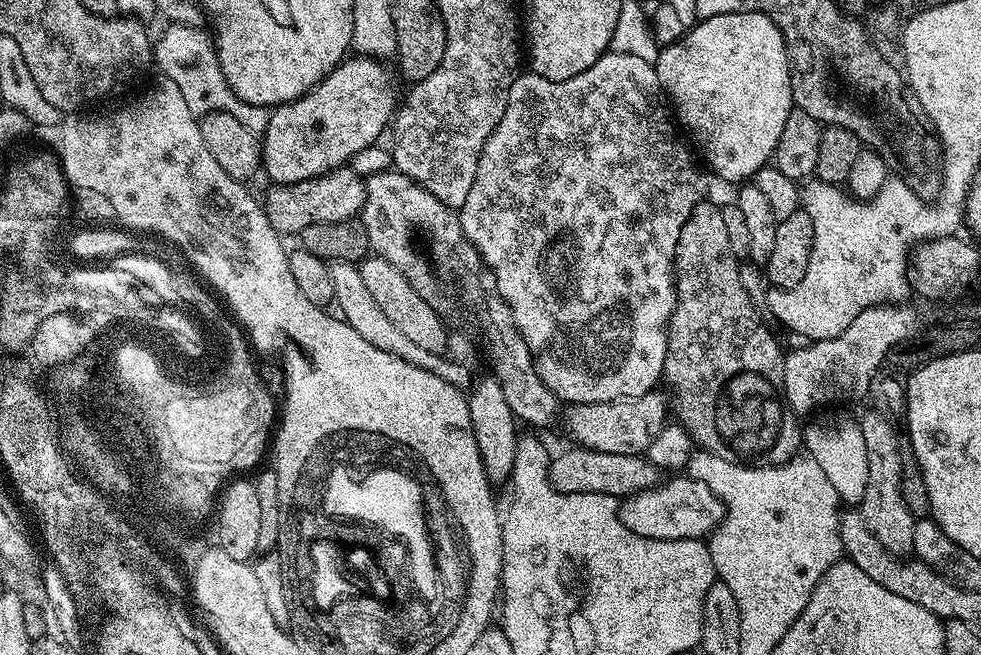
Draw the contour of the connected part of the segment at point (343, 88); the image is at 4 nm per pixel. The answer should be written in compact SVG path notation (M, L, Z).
M353 55L341 60L339 66L323 82L315 84L305 96L273 107L268 117L268 128L262 133L263 175L268 175L273 185L302 182L306 178L345 167L359 152L366 151L383 134L384 127L386 132L398 108L398 96L396 100L392 80L384 67L381 61L373 57Z

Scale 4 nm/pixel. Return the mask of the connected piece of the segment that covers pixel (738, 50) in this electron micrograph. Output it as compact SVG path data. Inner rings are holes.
M741 10L736 13L720 14L718 17L706 18L695 24L693 28L687 29L681 35L680 39L661 47L660 57L654 65L656 69L656 77L660 83L663 95L670 101L671 107L674 109L674 116L681 125L692 131L692 136L696 139L696 144L700 147L699 155L704 155L703 163L712 167L712 172L720 180L729 180L730 183L739 185L741 182L748 182L755 177L758 170L762 170L775 157L776 147L778 146L778 138L782 138L782 130L786 126L786 118L790 118L792 109L792 67L788 64L788 55L786 54L786 46L782 34L778 30L778 26L774 26L774 22L759 10Z

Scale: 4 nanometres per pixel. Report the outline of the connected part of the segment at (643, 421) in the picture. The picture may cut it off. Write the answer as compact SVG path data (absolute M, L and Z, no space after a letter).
M653 390L629 400L567 405L562 412L562 424L564 420L564 428L572 439L569 441L582 448L602 450L602 454L638 456L647 453L651 442L670 420L670 400L661 392Z

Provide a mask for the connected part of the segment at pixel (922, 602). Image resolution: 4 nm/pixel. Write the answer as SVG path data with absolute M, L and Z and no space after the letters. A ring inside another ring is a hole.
M848 510L840 518L840 537L847 559L852 560L864 574L870 574L878 586L886 586L890 594L902 594L902 598L907 598L909 602L915 602L917 606L922 606L930 610L930 614L940 617L941 621L952 620L952 590L959 590L946 578L939 576L930 566L923 564L921 560L915 558L900 559L894 554L890 554L874 538L874 534L866 526L866 522L860 517L859 511Z

